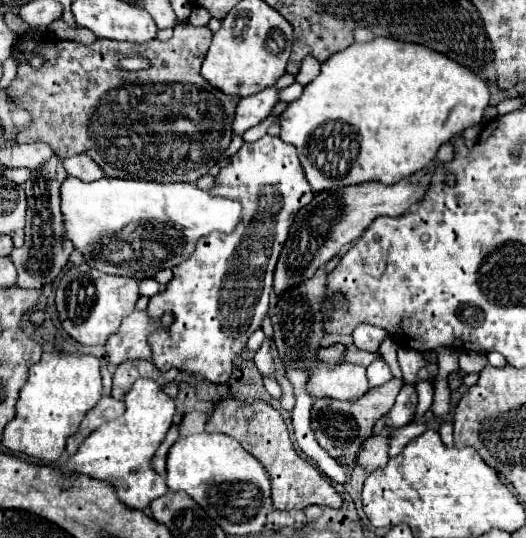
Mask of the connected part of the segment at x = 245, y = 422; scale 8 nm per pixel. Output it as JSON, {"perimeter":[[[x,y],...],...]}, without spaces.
{"perimeter":[[[228,392],[222,400],[214,404],[214,410],[206,422],[206,432],[222,432],[234,436],[248,452],[262,460],[272,484],[272,502],[278,510],[302,510],[310,504],[322,504],[330,508],[342,506],[342,498],[336,494],[332,484],[318,472],[316,466],[310,464],[308,458],[296,452],[280,412],[274,410],[268,402],[242,402],[232,392]]]}

